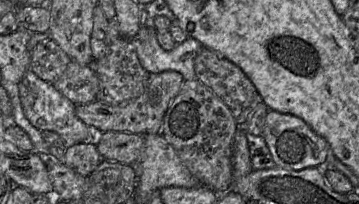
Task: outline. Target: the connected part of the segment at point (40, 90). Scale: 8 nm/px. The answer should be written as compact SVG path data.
M30 68L19 83L20 99L29 122L40 131L53 131L63 139L63 147L91 141L96 132L80 120L76 113L76 104L63 96L55 87L40 79Z

